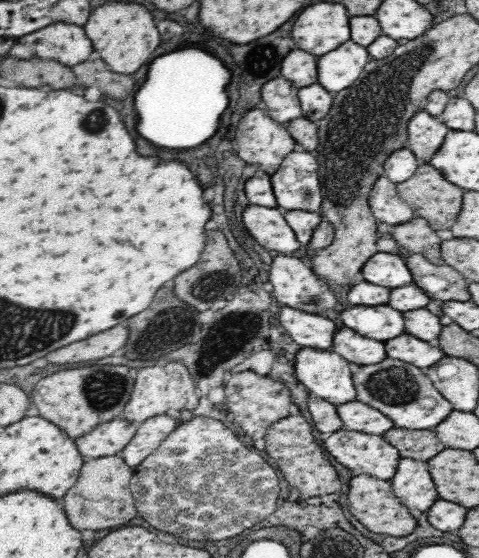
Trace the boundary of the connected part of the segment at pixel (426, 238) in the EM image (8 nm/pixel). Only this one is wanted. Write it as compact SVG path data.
M411 219L399 225L393 225L393 231L389 231L389 235L405 249L413 251L413 253L421 253L425 255L431 263L443 263L441 261L441 251L439 251L439 243L441 239L437 237L437 233L427 225L425 219Z

